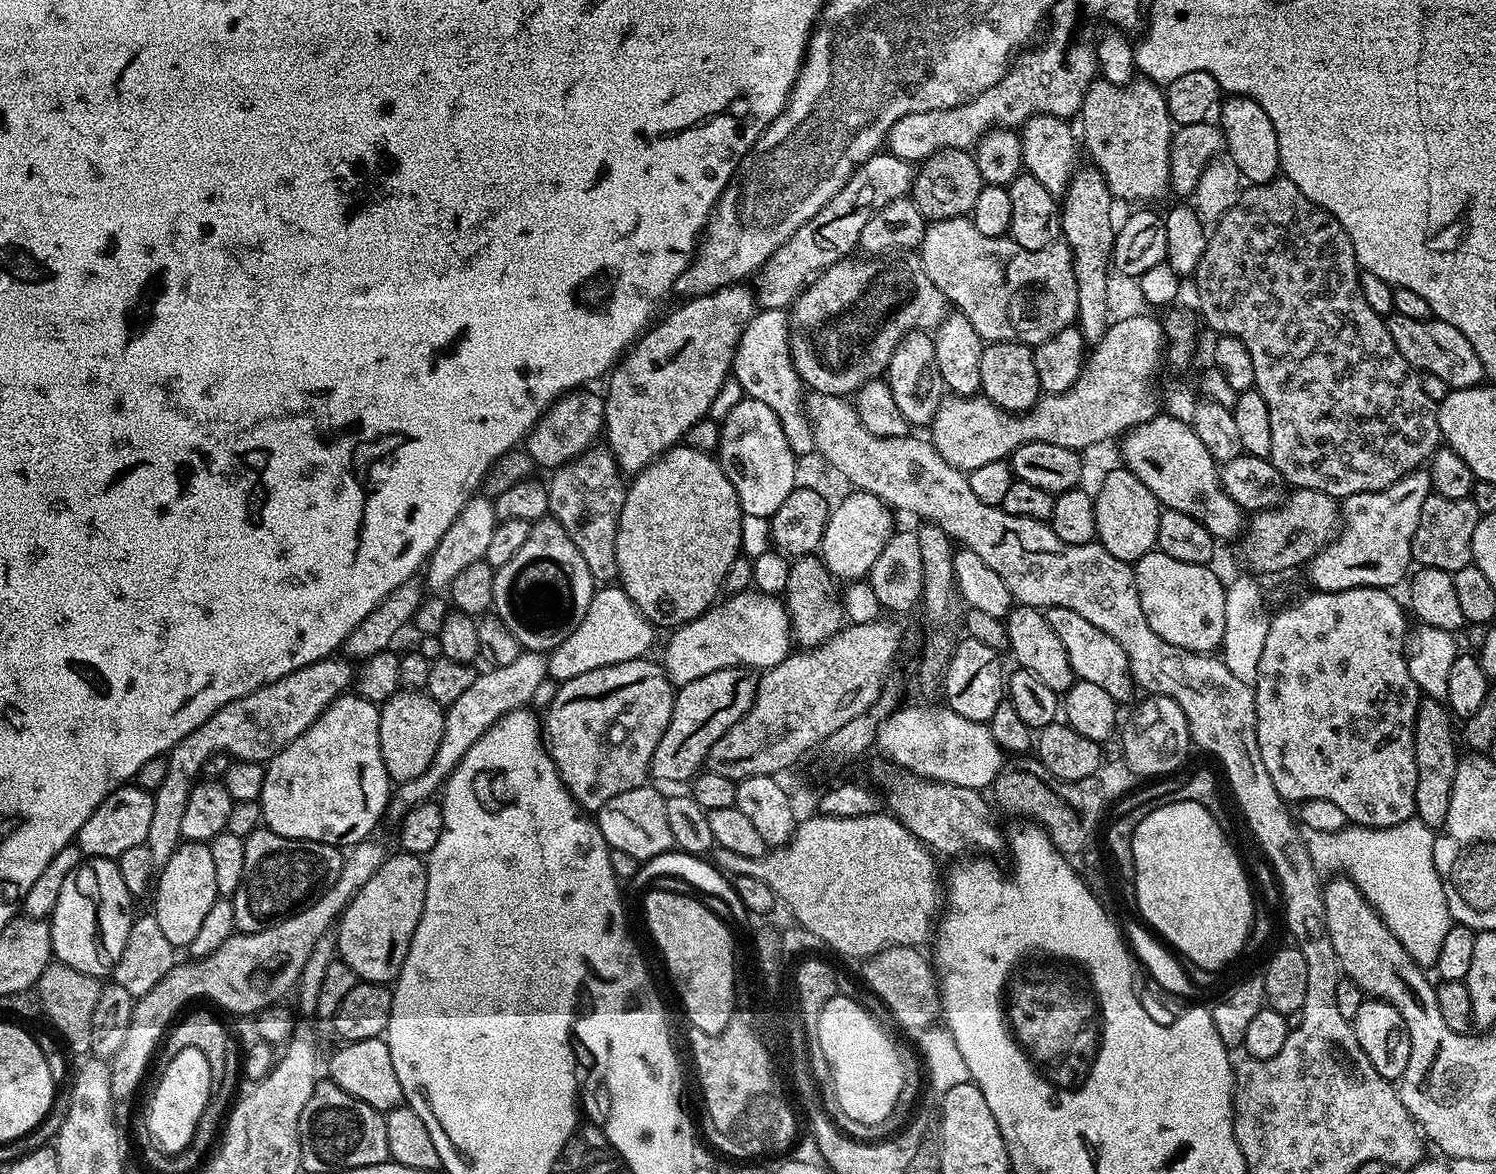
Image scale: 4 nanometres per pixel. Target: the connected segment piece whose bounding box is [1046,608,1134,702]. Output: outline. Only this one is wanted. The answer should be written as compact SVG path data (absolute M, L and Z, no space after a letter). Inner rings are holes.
M1050 608L1047 609L1046 615L1050 622L1050 630L1054 630L1062 646L1066 646L1066 658L1070 658L1070 666L1077 680L1094 682L1094 686L1106 690L1106 694L1110 694L1110 698L1117 702L1131 698L1134 681L1132 669L1128 667L1128 656L1122 650L1122 646L1118 646L1118 642L1110 638L1110 634L1098 630L1098 626L1086 622L1086 618L1074 614L1072 610Z

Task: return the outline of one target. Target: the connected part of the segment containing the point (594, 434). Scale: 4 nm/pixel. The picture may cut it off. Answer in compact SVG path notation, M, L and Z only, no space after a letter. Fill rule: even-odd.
M574 390L561 397L545 412L543 419L533 426L526 437L526 451L532 456L536 466L555 470L571 464L593 447L596 439L601 439L605 431L605 397L595 396L592 390Z

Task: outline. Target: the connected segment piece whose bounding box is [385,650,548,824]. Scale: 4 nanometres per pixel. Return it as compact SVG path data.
M527 650L521 651L520 656L510 663L508 666L490 668L488 672L479 673L475 682L462 694L458 701L449 705L444 718L444 732L442 742L438 746L438 754L435 755L434 762L428 767L427 771L419 776L417 779L410 779L404 784L397 785L393 796L388 801L388 808L385 812L385 819L393 824L402 822L408 810L416 808L420 804L425 804L431 801L441 791L448 776L460 764L462 758L469 752L472 745L475 744L480 738L489 731L510 712L519 711L523 709L539 690L543 680L547 679L547 659L539 652L530 652Z

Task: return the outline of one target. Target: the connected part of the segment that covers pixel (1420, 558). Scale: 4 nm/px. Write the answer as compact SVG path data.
M1430 494L1422 504L1422 514L1418 518L1418 530L1412 543L1412 559L1420 568L1433 568L1457 572L1472 563L1472 543L1474 530L1480 521L1478 506L1470 498L1467 500L1447 500Z

